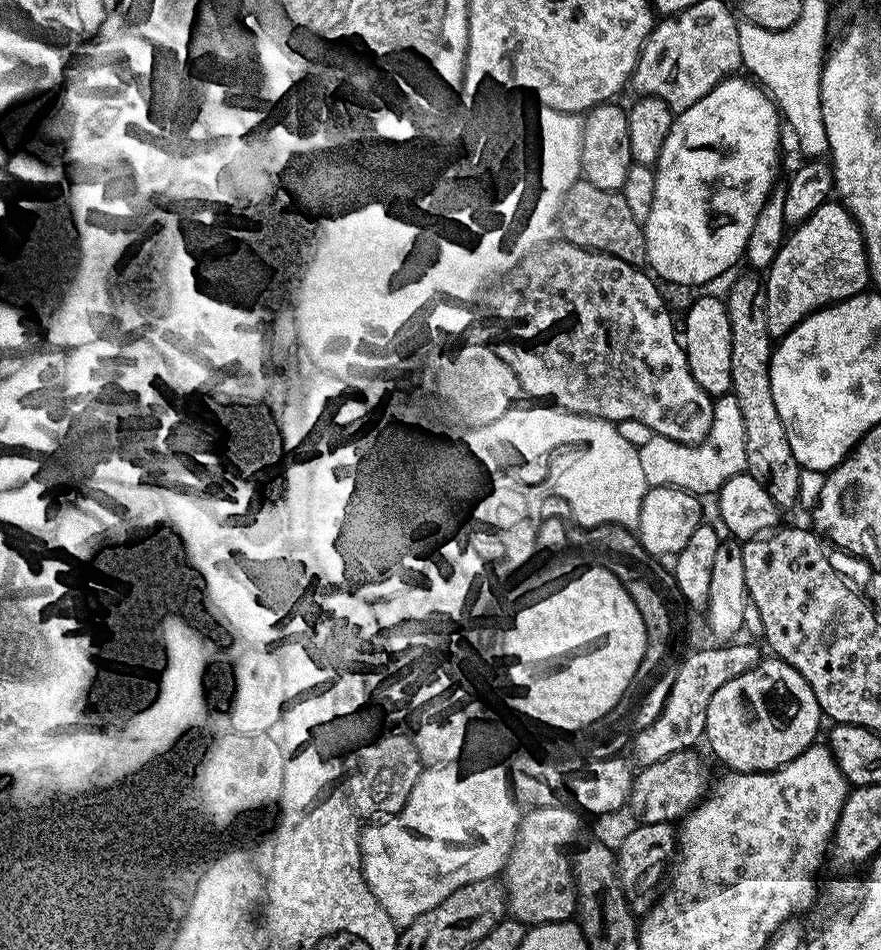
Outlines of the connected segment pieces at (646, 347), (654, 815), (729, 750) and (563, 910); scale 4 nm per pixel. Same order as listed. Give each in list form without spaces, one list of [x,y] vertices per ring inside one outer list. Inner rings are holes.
[[[557,238],[550,244],[545,244],[543,248],[532,253],[531,256],[527,256],[514,271],[507,273],[503,277],[504,280],[496,289],[492,292],[492,297],[489,298],[488,304],[492,307],[492,320],[496,323],[496,340],[494,339],[494,347],[498,358],[502,358],[502,362],[506,362],[506,366],[510,366],[510,370],[514,370],[514,374],[518,378],[520,383],[521,393],[525,397],[531,398],[536,402],[547,402],[549,405],[563,408],[566,412],[573,412],[579,416],[596,416],[599,420],[610,420],[613,422],[621,422],[620,420],[637,420],[644,428],[649,428],[648,432],[657,436],[665,436],[668,439],[673,439],[674,442],[680,444],[700,444],[711,432],[711,423],[714,422],[714,400],[713,397],[706,394],[706,390],[702,390],[702,386],[698,386],[698,382],[694,382],[694,374],[690,374],[690,366],[688,365],[688,359],[684,353],[684,346],[681,337],[678,335],[678,324],[672,321],[672,312],[668,309],[668,304],[664,301],[664,296],[660,293],[661,285],[657,283],[655,279],[647,271],[644,273],[643,267],[631,264],[630,262],[622,262],[622,258],[614,258],[610,254],[605,252],[595,252],[594,250],[586,250],[582,246],[574,246],[568,240],[563,238]]]
[[[689,750],[670,754],[654,766],[640,768],[633,775],[628,795],[627,811],[632,811],[636,824],[668,824],[682,820],[710,791],[708,772],[700,761],[699,751]],[[673,820],[673,821],[672,821]]]
[[[762,658],[746,674],[730,678],[710,698],[710,710],[706,710],[704,740],[712,747],[712,752],[725,765],[725,769],[734,772],[773,772],[783,764],[788,764],[798,754],[802,754],[817,743],[822,713],[814,690],[785,660]]]
[[[558,804],[549,808],[532,808],[523,813],[516,841],[502,873],[511,919],[525,926],[573,919],[576,887],[572,881],[570,849],[577,843],[580,819],[582,816],[577,809]]]

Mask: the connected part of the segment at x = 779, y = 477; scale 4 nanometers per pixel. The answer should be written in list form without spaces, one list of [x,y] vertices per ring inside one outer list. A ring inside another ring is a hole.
[[[759,275],[740,276],[726,295],[730,318],[730,378],[731,394],[738,400],[738,407],[745,426],[745,450],[747,475],[754,477],[774,498],[782,510],[788,510],[802,496],[802,469],[790,450],[790,438],[786,438],[786,426],[778,418],[778,405],[774,402],[774,390],[770,390],[770,366],[774,338],[766,322],[766,294],[764,280]]]

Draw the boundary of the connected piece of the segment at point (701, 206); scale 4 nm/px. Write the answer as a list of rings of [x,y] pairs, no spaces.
[[[740,78],[723,80],[718,86],[714,86],[714,90],[710,90],[710,94],[706,94],[706,98],[694,102],[694,106],[690,106],[685,112],[679,113],[673,119],[672,129],[668,131],[668,137],[662,146],[662,154],[654,165],[656,173],[654,206],[650,210],[650,218],[643,221],[642,227],[644,237],[646,238],[647,263],[649,265],[652,264],[653,269],[651,268],[651,271],[661,281],[669,280],[672,284],[708,284],[711,280],[718,279],[723,272],[730,271],[736,263],[741,263],[742,257],[747,250],[750,232],[754,229],[755,219],[758,218],[763,204],[768,200],[768,196],[777,187],[776,167],[780,164],[780,128],[782,132],[782,117],[776,103],[772,101],[771,96],[764,91],[761,85],[748,78],[744,78],[745,80],[736,79]]]

